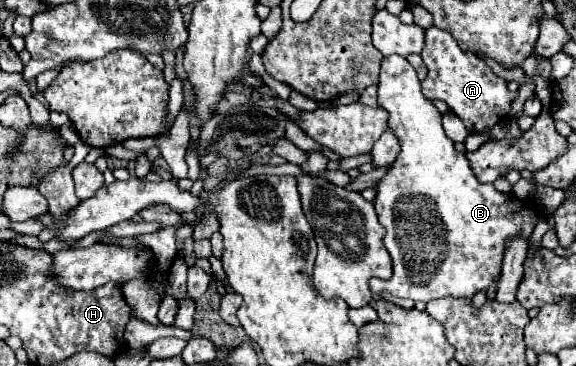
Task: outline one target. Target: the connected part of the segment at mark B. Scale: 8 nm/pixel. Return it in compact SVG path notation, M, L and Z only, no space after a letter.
M383 57L379 75L379 105L389 111L389 127L401 139L401 153L387 177L379 181L377 197L373 201L379 223L383 223L387 231L383 241L393 259L393 277L387 281L371 279L371 291L377 297L381 293L389 293L425 303L439 297L473 299L475 293L487 291L491 285L499 283L505 243L517 237L529 239L539 223L541 207L535 203L535 199L519 199L511 193L497 191L493 185L477 181L465 153L459 153L453 147L453 141L445 135L441 113L429 99L423 97L419 77L405 57Z

